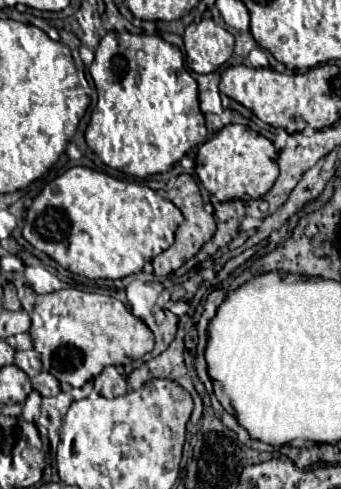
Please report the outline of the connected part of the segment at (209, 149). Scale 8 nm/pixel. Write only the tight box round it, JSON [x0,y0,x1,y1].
[195,124,279,200]

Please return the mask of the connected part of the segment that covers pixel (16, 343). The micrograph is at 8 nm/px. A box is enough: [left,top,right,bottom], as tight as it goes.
[6,334,31,350]

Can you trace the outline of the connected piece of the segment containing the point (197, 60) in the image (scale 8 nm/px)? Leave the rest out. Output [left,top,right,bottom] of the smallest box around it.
[183,18,233,74]

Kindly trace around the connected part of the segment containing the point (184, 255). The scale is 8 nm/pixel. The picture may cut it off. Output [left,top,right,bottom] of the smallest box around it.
[159,174,215,274]

